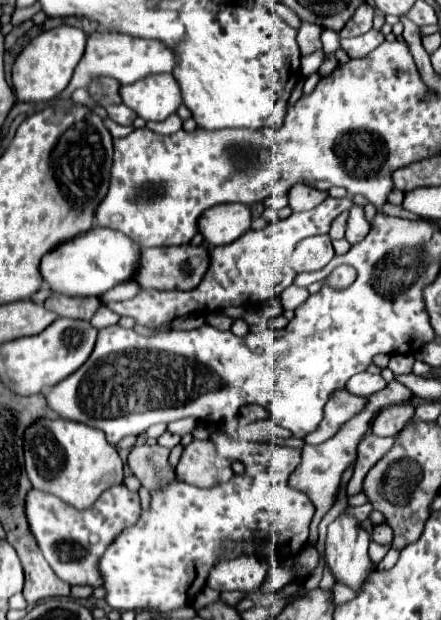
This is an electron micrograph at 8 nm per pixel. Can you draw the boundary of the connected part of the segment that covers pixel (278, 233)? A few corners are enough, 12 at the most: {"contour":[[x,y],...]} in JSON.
{"contour":[[353,206],[317,208],[209,248],[195,290],[107,302],[159,328],[193,312],[265,302],[293,284],[291,252]]}

